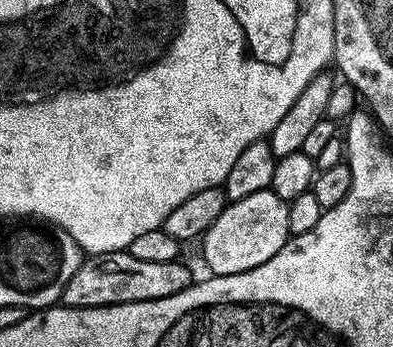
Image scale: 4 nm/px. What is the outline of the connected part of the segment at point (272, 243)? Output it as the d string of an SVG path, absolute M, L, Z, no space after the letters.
M271 188L251 192L251 196L243 196L243 200L229 202L223 212L219 212L219 220L207 228L199 242L208 273L213 276L238 274L259 268L259 264L267 264L267 260L271 260L271 256L275 256L275 252L279 252L291 237L287 228L288 211L289 203L275 196Z

